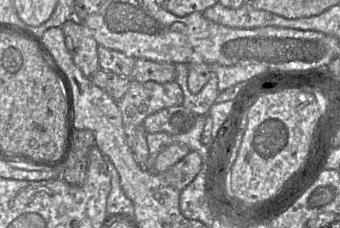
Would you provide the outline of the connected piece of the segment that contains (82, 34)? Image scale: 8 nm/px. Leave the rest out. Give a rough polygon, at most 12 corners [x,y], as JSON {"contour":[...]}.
{"contour":[[74,17],[61,28],[86,77],[100,68],[97,41]]}

